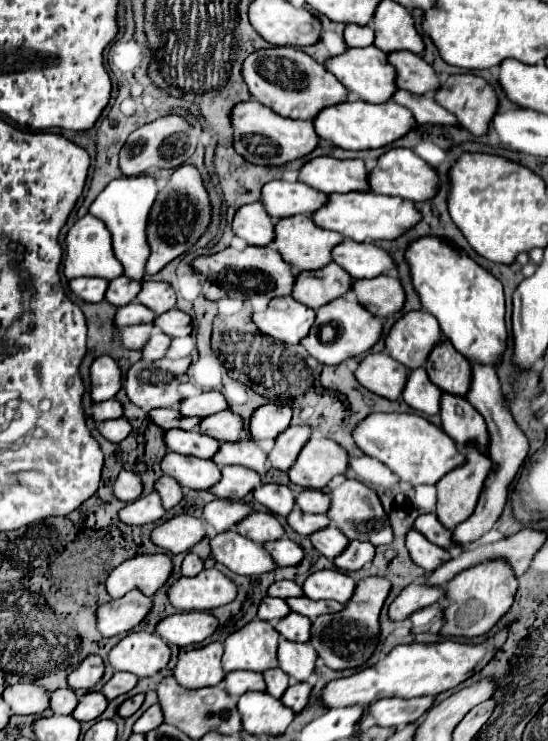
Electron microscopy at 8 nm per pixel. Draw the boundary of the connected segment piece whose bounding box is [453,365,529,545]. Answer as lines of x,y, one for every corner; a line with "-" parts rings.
473,365
473,383
471,383
471,389
467,393
467,401
483,415
485,423
487,423
487,429
489,429
489,441
491,441
491,459
493,459
493,469
491,473
487,475
485,479
485,485
481,489
481,495
479,495
479,503
477,503
477,509
473,511
473,515
463,521
461,525
457,525
453,529
453,541
459,543
459,545
467,545
467,543
475,543
479,541
493,525
495,521
499,519
499,515
503,513
505,509
505,503
507,503
507,493
509,493
509,485
515,481
527,453
529,453
529,441
525,437
525,433
517,427
511,411
509,411
509,405
503,397
503,391
501,391
501,383
497,379
497,373
493,367
489,365

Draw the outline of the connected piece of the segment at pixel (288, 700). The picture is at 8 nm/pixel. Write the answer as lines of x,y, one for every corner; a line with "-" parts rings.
295,683
295,685
291,685
291,687
285,691
281,703
285,703
285,707
289,707
295,715
299,715
299,713
307,707
307,703
309,703
311,689
313,689
313,687
311,687
309,683

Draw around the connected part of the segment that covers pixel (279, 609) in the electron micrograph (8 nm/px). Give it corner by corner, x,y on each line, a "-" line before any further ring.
265,597
259,605
259,613
257,617
263,621
277,621
283,619
285,615
289,615
291,609
285,603
285,599
275,599
275,597

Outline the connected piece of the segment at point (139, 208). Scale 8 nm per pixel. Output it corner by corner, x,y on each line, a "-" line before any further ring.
137,175
137,177
121,177
111,181
101,193
99,197
93,201
89,213
95,215
97,219
101,219
107,229
113,235
113,249
115,249
115,257
123,263
125,267
125,275
129,279
141,281
143,273
145,273
145,263
151,255
149,251
149,243
147,243
147,217
151,211
151,205
157,197
157,183
151,175

